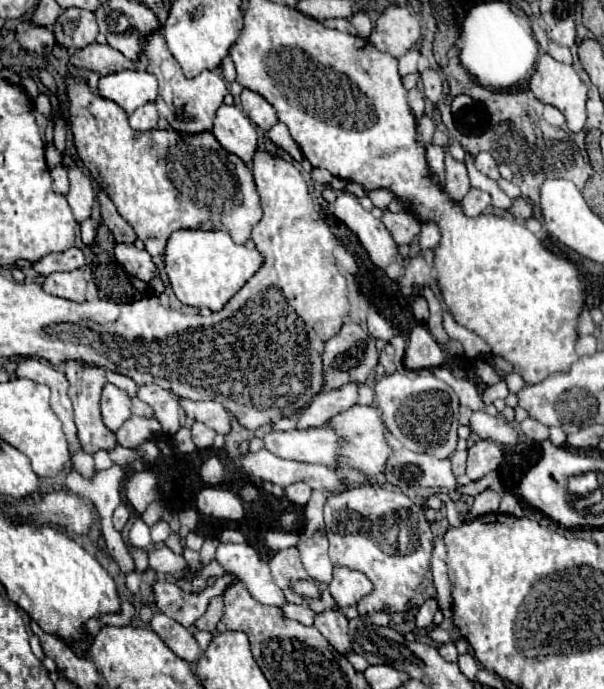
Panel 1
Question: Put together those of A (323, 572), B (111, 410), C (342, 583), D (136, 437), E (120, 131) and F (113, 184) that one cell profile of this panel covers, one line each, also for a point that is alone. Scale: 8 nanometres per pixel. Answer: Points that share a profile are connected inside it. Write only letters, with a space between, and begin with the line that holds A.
A
B
C
D
E F

